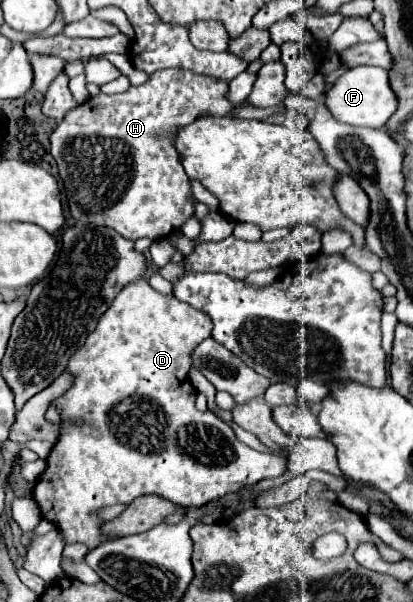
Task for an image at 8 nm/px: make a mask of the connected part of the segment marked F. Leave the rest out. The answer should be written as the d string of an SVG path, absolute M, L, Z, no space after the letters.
M351 67L337 83L325 93L325 105L333 113L333 117L341 123L383 129L387 119L397 111L397 95L389 85L389 75L381 67Z

